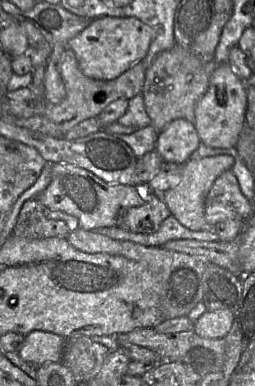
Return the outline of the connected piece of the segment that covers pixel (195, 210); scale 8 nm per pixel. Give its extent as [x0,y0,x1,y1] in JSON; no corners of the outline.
[162,155,234,231]

